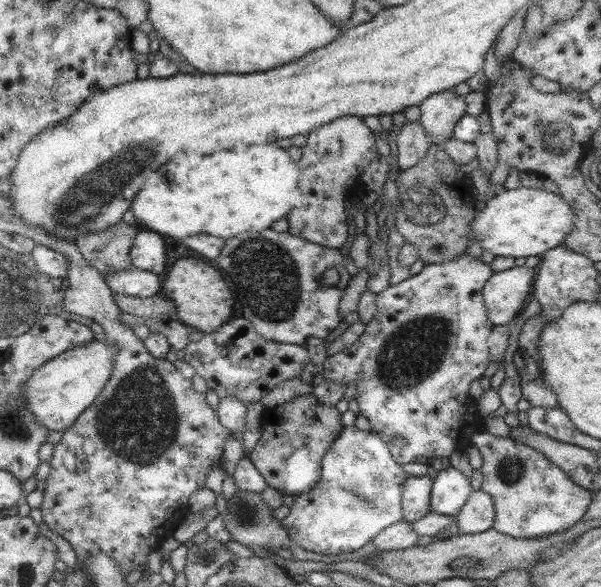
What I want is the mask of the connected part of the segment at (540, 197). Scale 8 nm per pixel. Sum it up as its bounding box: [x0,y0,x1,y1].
[471,187,575,257]

